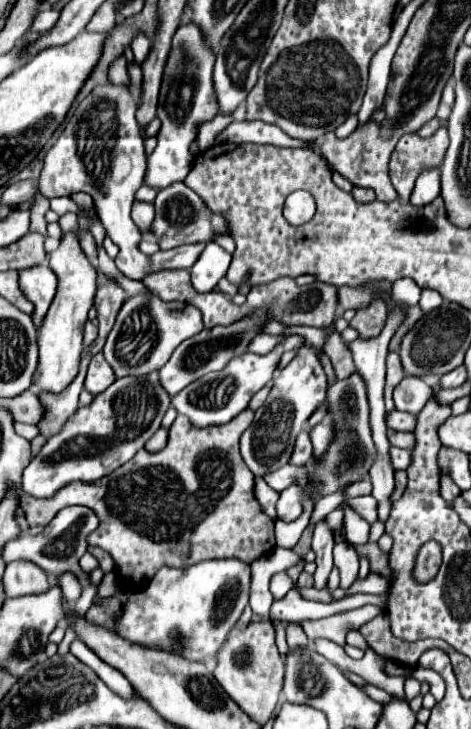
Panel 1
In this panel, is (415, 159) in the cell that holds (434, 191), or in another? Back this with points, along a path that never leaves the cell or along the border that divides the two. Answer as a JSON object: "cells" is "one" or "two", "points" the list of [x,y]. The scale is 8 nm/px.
{"cells":"two","points":[[409,202],[410,195],[414,190],[415,182],[418,178],[418,175],[420,175],[420,173],[425,168],[439,167]]}

